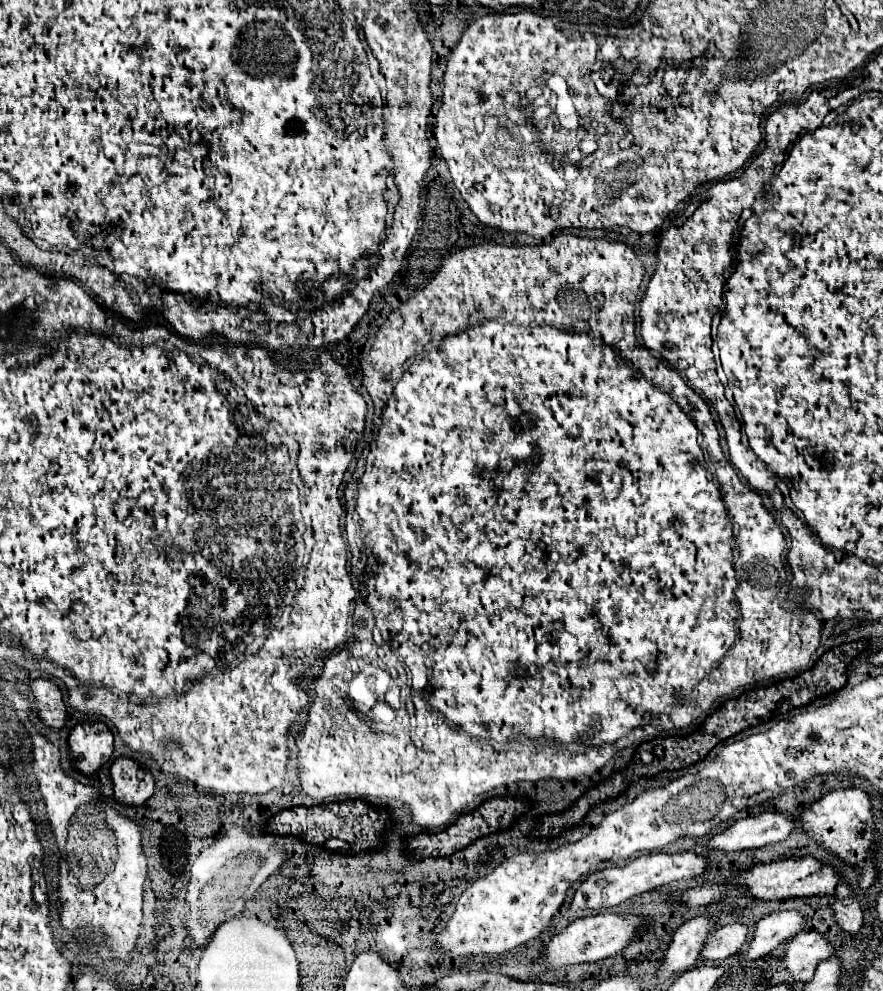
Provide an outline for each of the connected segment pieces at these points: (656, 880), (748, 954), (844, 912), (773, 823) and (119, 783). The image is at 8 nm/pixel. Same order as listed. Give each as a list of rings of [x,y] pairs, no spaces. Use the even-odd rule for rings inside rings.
[[[681,852],[681,854],[645,854],[635,858],[633,862],[625,864],[625,866],[613,866],[613,868],[605,868],[599,872],[593,872],[577,890],[575,896],[571,900],[571,910],[603,910],[609,906],[617,906],[629,898],[633,898],[635,894],[643,894],[649,892],[653,888],[659,888],[663,884],[675,882],[675,880],[689,880],[695,876],[701,876],[707,868],[707,860],[693,854],[693,852]]]
[[[781,910],[761,918],[755,926],[755,934],[745,952],[739,954],[739,964],[765,958],[777,946],[785,944],[803,930],[803,914],[797,910]]]
[[[839,884],[839,886],[835,888],[831,912],[833,912],[835,924],[837,924],[843,932],[855,934],[855,932],[861,928],[861,924],[863,924],[861,902],[851,894],[851,886],[849,886],[849,884]]]
[[[763,812],[753,818],[735,820],[731,826],[719,830],[707,840],[709,852],[741,852],[763,848],[773,842],[789,838],[795,824],[787,814],[781,812]]]
[[[117,758],[109,770],[113,782],[113,800],[123,806],[141,806],[153,794],[153,776],[131,758]]]

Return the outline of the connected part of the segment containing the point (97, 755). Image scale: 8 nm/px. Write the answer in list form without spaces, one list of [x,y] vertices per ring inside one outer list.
[[[103,722],[77,724],[69,730],[67,744],[73,756],[73,768],[87,776],[97,772],[113,754],[113,734]]]

